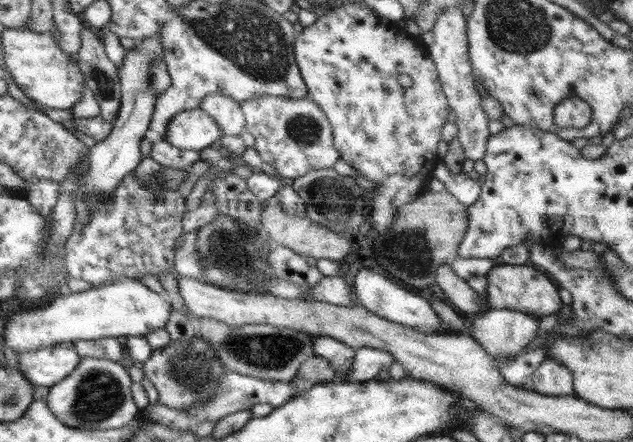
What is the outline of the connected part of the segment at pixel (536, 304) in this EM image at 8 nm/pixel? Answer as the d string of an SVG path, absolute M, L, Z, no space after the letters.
M530 264L494 266L485 275L487 278L486 301L492 309L510 309L534 317L557 314L564 303L558 295L558 285Z

